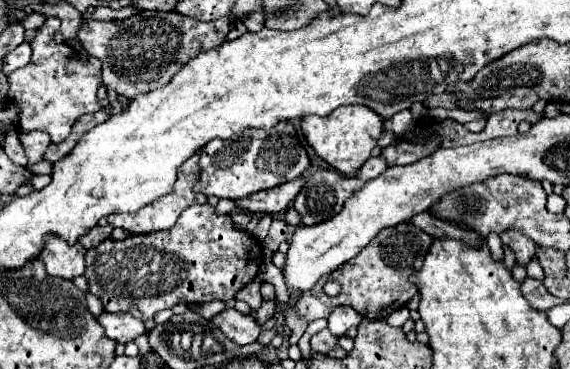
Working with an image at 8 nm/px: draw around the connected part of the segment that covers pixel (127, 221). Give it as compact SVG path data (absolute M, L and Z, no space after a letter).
M197 152L195 156L191 156L187 162L183 162L179 166L177 184L175 184L175 190L171 194L165 194L163 198L159 198L159 202L151 202L151 206L143 206L143 210L137 210L135 214L111 214L111 216L107 216L109 224L113 224L117 228L123 228L123 230L127 230L131 234L149 234L149 232L155 232L155 230L171 228L185 208L189 208L193 204L205 204L207 196L205 194L197 194L193 190L197 178L199 178L199 154L201 152Z

